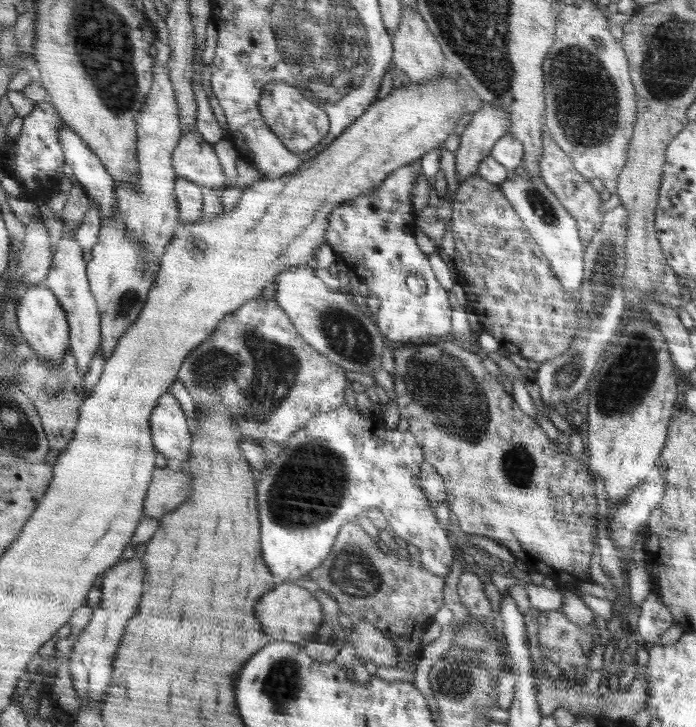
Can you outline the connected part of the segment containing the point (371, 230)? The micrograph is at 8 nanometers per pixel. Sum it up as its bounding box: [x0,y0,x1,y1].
[327,161,450,346]

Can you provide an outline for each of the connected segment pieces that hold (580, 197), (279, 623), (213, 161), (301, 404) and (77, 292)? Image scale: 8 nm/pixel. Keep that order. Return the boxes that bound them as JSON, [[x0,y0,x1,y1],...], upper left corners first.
[[540,129,602,248],[258,581,322,644],[174,129,226,188],[180,296,348,443],[47,228,103,376]]

